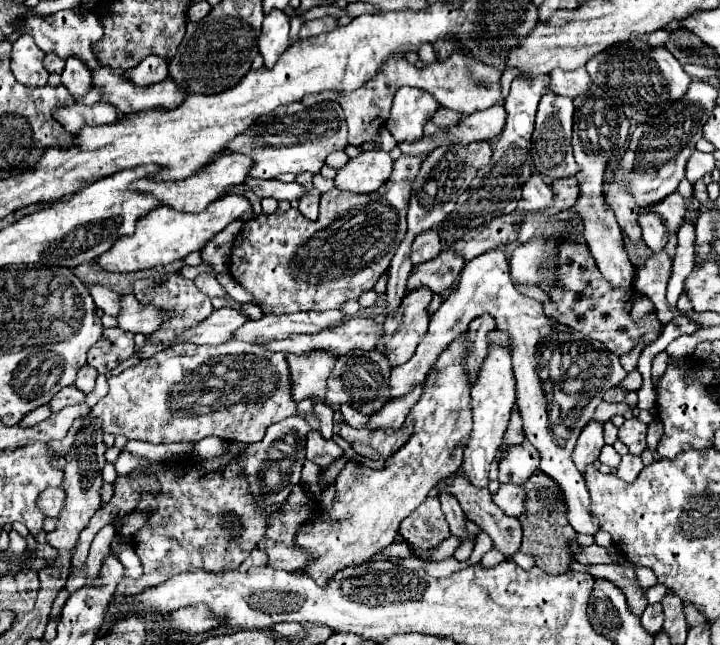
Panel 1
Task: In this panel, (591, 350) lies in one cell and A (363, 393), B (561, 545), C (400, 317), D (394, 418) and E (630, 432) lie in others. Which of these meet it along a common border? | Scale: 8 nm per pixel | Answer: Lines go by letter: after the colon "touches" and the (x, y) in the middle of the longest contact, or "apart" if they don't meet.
A: touches (389, 384)
B: touches (562, 499)
C: touches (416, 346)
D: touches (408, 392)
E: apart

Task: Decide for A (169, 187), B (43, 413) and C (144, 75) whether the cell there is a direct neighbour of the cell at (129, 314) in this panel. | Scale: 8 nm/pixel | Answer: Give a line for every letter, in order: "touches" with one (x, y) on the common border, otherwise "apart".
A: apart
B: apart
C: apart

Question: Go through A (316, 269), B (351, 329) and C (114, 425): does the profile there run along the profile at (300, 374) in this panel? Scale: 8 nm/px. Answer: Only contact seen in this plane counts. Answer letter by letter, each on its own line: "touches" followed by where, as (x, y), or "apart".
A: apart
B: touches (310, 352)
C: touches (289, 379)

